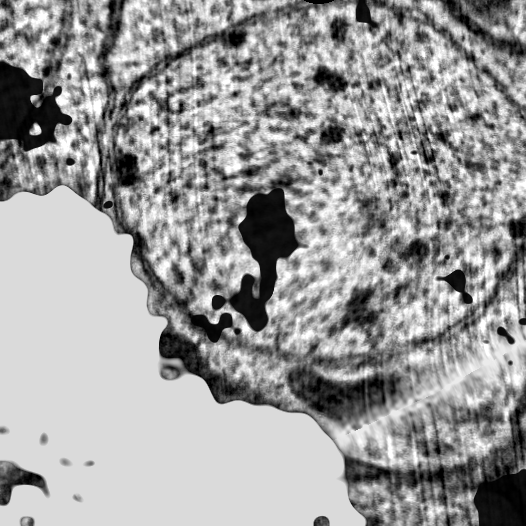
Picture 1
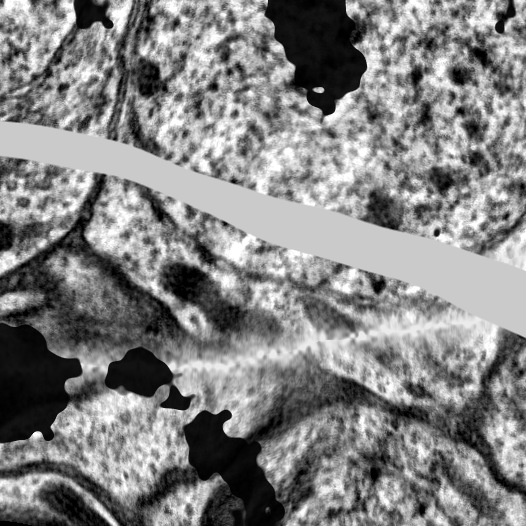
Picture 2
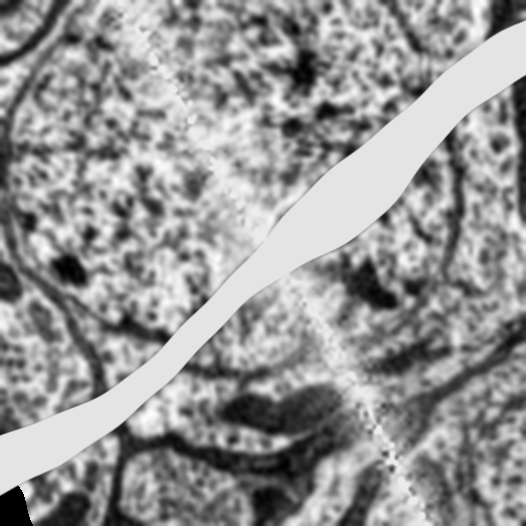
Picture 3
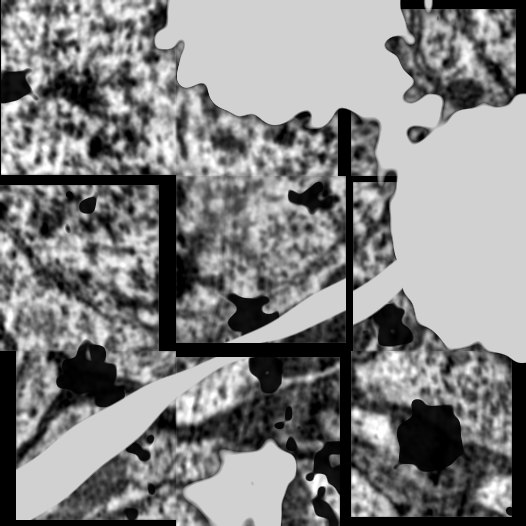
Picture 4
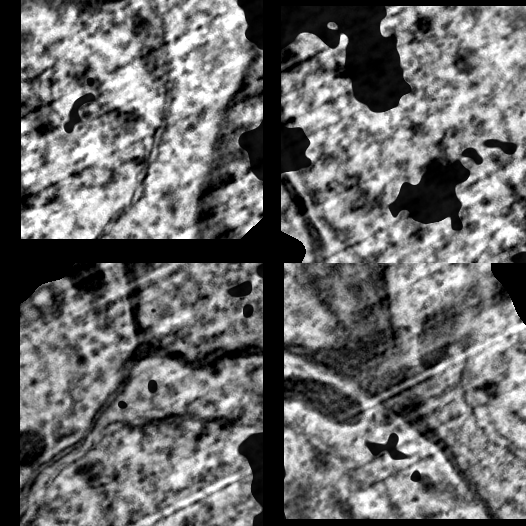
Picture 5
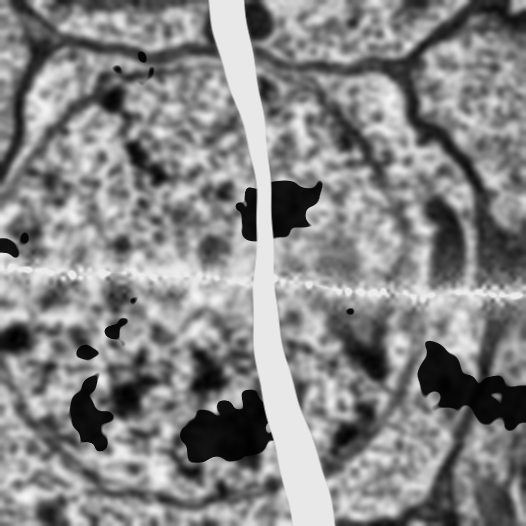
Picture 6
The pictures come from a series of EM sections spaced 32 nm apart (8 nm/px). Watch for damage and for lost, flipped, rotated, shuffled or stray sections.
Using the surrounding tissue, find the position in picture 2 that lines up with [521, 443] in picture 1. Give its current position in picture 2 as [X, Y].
[493, 405]

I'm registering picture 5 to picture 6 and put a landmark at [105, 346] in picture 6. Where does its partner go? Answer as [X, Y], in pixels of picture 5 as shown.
[483, 209]

